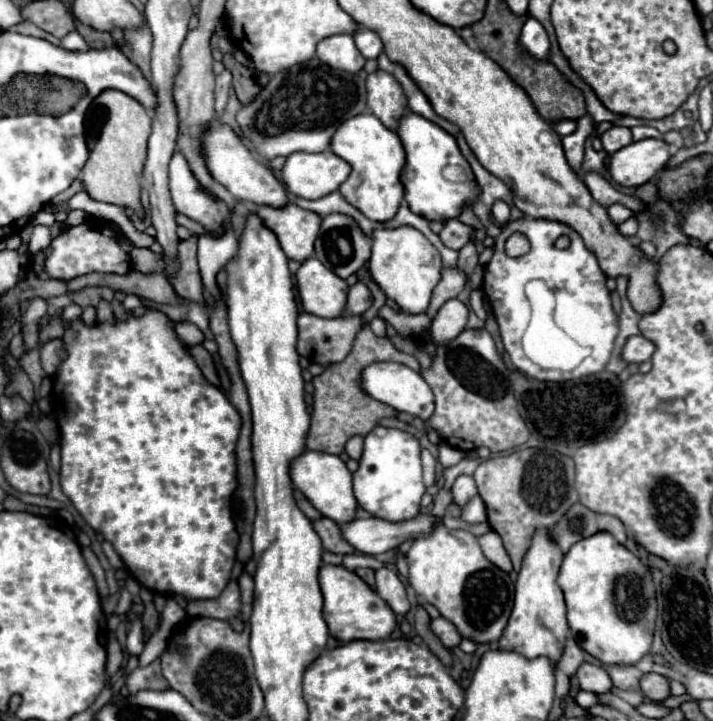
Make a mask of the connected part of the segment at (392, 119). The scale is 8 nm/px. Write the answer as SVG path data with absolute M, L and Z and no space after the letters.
M376 69L366 79L368 89L368 111L376 115L388 129L396 131L400 117L406 111L406 97L402 93L402 87L390 73Z

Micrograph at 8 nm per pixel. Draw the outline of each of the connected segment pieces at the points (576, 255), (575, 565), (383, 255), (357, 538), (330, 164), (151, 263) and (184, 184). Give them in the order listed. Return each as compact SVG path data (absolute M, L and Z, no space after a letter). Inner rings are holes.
M522 217L516 221L510 221L502 227L502 233L496 237L494 245L494 255L490 263L484 269L484 281L482 289L490 299L492 311L496 315L500 335L504 341L504 349L510 355L512 365L522 371L524 375L538 379L538 381L568 381L568 379L578 379L590 373L600 373L606 363L610 361L610 353L614 347L614 339L618 335L618 315L612 309L610 303L610 291L606 287L606 275L598 265L596 255L584 245L582 237L568 225L550 221L550 219L532 219L532 217ZM512 233L524 233L530 239L530 251L522 257L510 259L504 253L504 243ZM560 235L570 237L570 247L568 249L554 249L554 241ZM532 279L544 279L550 283L550 287L556 293L556 303L560 305L560 329L572 331L572 337L578 341L584 341L586 345L592 347L590 357L582 361L580 367L576 367L570 373L562 371L546 371L532 363L524 351L522 351L522 335L528 327L528 299L524 295L524 285Z
M600 531L574 543L564 555L558 585L564 591L572 635L592 657L610 665L632 665L650 651L656 619L650 569L610 533Z
M400 225L396 229L374 229L372 231L372 255L370 255L370 273L386 297L394 299L404 313L416 315L424 313L430 303L432 289L438 283L442 261L438 251L410 225Z
M418 515L404 523L390 523L384 519L368 517L368 519L354 519L348 523L340 523L342 539L348 541L358 553L364 555L378 555L390 549L396 549L406 539L416 539L434 527L438 517L434 515Z
M330 149L322 153L292 153L282 167L282 179L290 193L302 199L320 199L336 191L348 175L350 165Z
M132 249L130 251L134 269L140 273L154 273L162 269L162 255L152 253L150 249Z
M174 153L170 161L170 193L178 213L202 223L210 231L220 229L228 215L226 203L208 197L198 181L194 181L182 153Z

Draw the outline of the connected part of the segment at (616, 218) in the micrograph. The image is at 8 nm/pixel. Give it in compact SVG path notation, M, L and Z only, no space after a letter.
M614 203L614 205L608 207L608 215L612 217L614 223L622 223L622 221L626 221L628 217L632 217L634 213L632 213L628 207L616 207L616 203Z

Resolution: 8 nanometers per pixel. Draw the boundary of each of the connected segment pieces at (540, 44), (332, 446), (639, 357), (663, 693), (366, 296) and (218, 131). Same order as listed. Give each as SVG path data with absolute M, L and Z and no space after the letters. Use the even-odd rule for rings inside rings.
M534 17L526 19L522 33L520 33L520 45L534 55L536 59L546 59L548 57L548 49L550 49L550 41L548 35L544 31L544 27L540 25L540 21L536 21Z
M364 325L358 331L354 339L354 347L348 353L348 357L340 363L328 365L318 377L312 379L314 403L312 403L312 413L310 413L310 429L306 435L306 449L340 455L344 451L344 443L348 441L348 437L366 435L370 433L370 429L376 427L378 419L394 417L394 409L390 409L388 405L380 401L374 401L366 393L362 393L362 389L358 387L362 369L374 361L396 361L396 363L408 365L410 369L420 371L418 361L412 355L396 351L396 347L388 341L388 337L376 337L376 355L374 355L374 333L370 331L368 325Z
M636 335L636 337L630 337L622 349L622 359L626 363L644 363L652 357L654 353L654 345L650 341L646 341L642 335Z
M648 673L646 677L642 677L640 689L642 689L644 697L650 699L650 701L654 701L654 703L662 703L670 695L668 679L662 677L662 675L658 675L658 673Z
M358 281L354 287L350 287L348 291L348 299L346 299L346 309L344 309L344 317L354 317L354 315L362 315L372 303L372 295L366 287L366 283Z
M212 123L204 137L204 155L206 155L206 165L212 173L212 177L222 183L238 201L248 201L254 205L268 205L274 209L286 207L288 205L288 195L282 183L274 177L274 173L262 165L240 141L240 137L222 123Z

